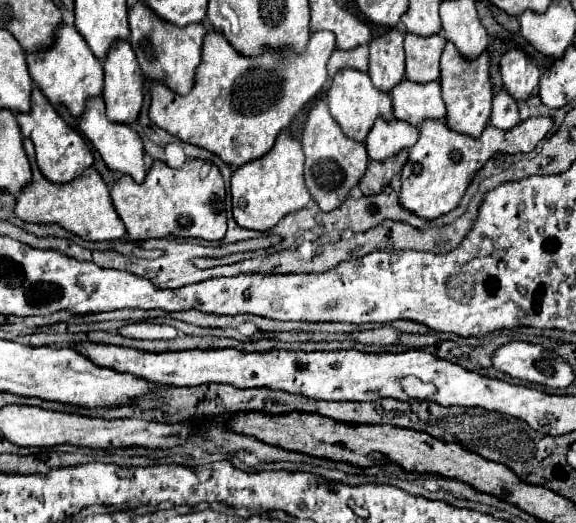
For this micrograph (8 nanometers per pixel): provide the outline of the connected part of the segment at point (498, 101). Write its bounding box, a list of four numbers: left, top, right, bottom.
[491,91,519,129]

